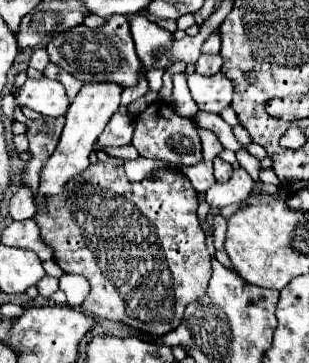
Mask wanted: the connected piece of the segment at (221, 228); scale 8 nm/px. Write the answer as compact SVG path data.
M215 215L215 247L217 247L217 251L225 251L225 231L227 231L227 221L221 215Z

